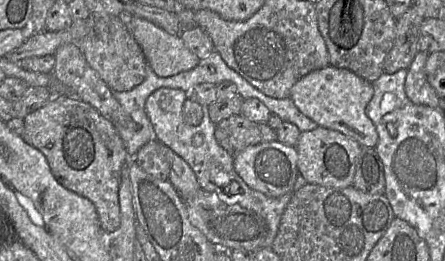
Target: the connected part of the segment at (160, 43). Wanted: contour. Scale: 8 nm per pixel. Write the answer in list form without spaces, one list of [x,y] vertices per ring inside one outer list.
[[[133,16],[123,17],[143,50],[148,65],[161,77],[170,77],[195,68],[200,59],[184,45],[178,34],[171,34],[156,24]]]

